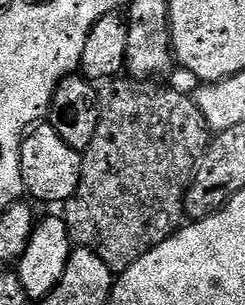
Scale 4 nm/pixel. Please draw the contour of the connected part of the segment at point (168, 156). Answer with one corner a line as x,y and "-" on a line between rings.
121,75
99,86
98,131
94,131
90,147
82,151
84,162
78,191
62,206
62,216
73,242
81,249
94,251
113,271
129,269
146,251
185,224
184,196
188,183
210,144
208,124
202,119
195,100
189,94
187,97
160,84
164,83
137,81

